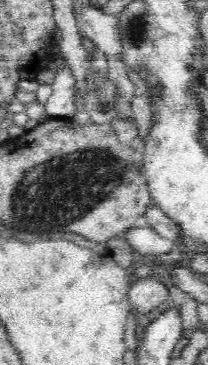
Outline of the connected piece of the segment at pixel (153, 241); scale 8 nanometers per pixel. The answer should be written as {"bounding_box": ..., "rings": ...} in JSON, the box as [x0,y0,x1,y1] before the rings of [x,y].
{"bounding_box":[124,223,175,255],"rings":[[[144,223],[131,228],[124,235],[127,245],[141,255],[159,255],[169,253],[175,246],[171,240],[167,240],[157,234],[151,227]]]}

